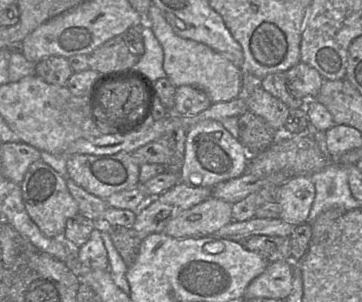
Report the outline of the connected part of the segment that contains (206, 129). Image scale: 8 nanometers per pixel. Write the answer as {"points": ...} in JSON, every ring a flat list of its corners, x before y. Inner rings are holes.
{"points":[[206,119,194,125,185,142,180,181,191,187,209,187,239,177,247,170,249,153,239,139,233,137,221,122]]}

